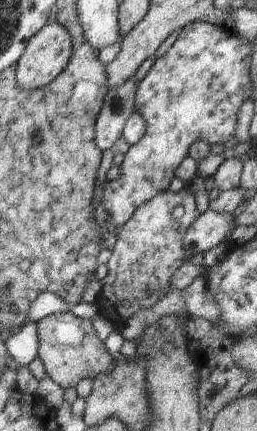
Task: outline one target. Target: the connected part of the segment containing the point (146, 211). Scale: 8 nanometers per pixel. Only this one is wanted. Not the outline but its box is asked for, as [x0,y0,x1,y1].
[97,190,200,330]

